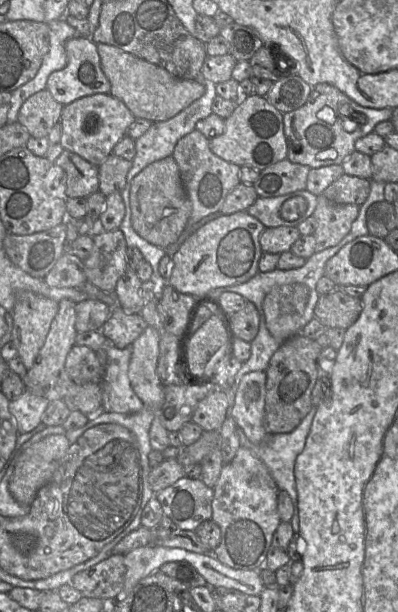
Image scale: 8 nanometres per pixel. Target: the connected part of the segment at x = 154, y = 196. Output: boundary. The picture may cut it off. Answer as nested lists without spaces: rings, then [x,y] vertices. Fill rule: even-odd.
[[[172,156],[146,166],[132,180],[130,188],[131,225],[148,243],[165,249],[173,245],[187,228],[191,202]]]

